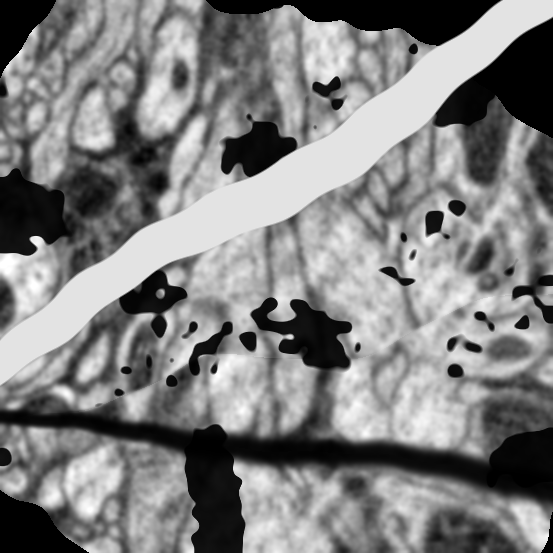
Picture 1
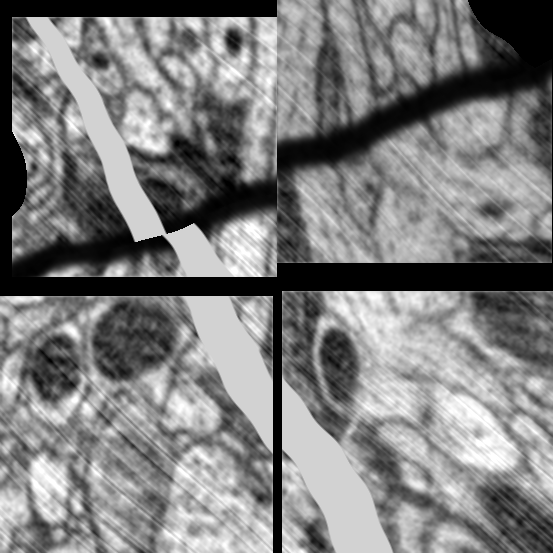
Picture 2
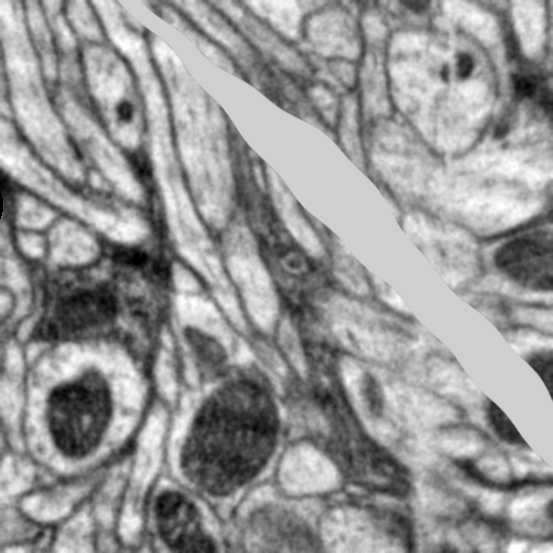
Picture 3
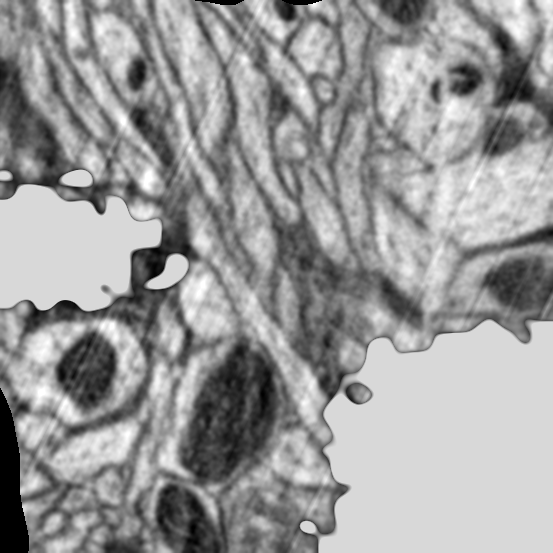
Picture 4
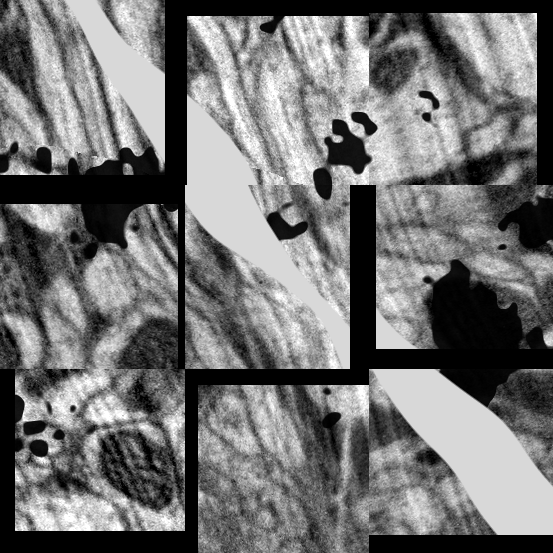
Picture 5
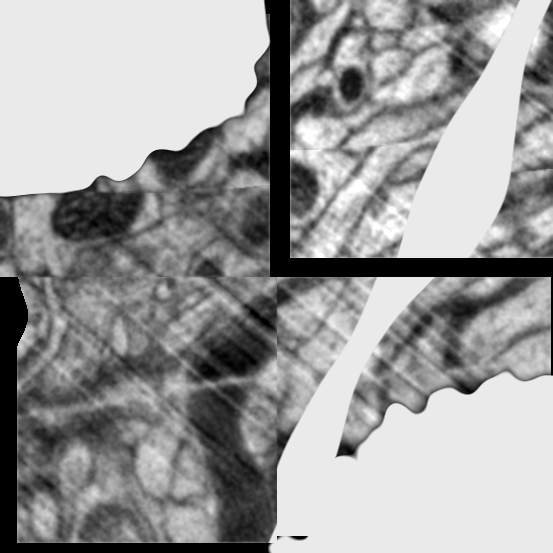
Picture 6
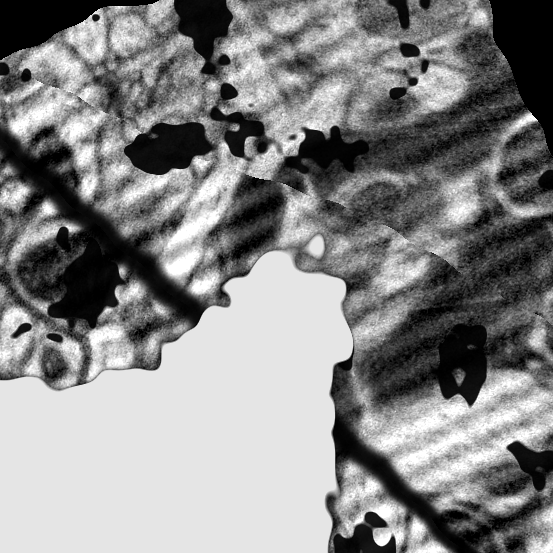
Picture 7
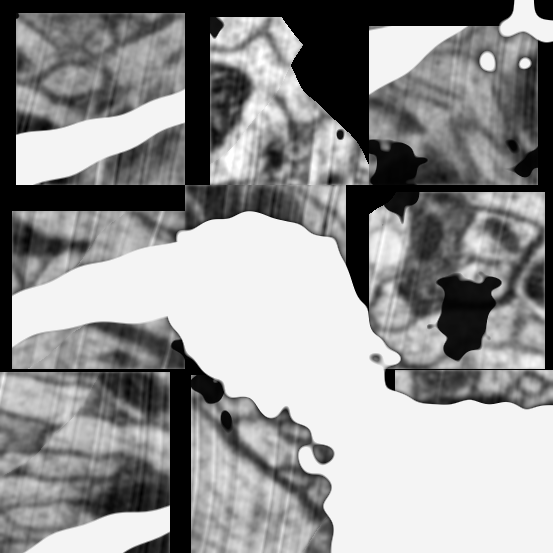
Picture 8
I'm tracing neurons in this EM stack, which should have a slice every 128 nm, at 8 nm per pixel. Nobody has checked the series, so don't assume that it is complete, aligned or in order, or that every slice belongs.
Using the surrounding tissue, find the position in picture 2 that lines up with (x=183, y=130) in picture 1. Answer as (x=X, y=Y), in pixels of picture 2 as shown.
(x=250, y=120)

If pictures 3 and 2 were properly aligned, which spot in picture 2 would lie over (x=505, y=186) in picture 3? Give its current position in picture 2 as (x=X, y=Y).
(x=510, y=199)

